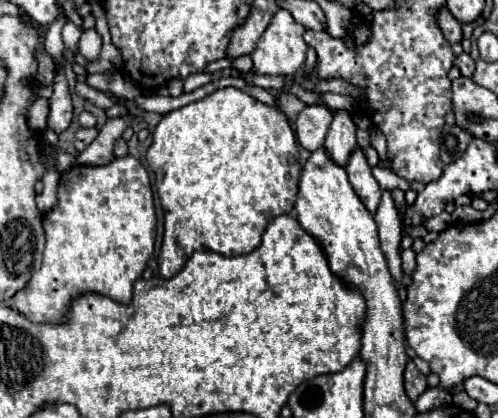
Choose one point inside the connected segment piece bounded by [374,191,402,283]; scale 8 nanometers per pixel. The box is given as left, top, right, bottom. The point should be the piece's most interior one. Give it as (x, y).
(388, 219)

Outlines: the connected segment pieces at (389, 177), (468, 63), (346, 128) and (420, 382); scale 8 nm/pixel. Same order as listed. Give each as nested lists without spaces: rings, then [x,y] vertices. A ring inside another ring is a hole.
[[[375,166],[372,168],[372,173],[380,185],[382,190],[392,190],[398,188],[404,192],[410,189],[409,183],[397,176],[388,168],[380,168]]]
[[[462,53],[460,57],[456,57],[454,65],[460,69],[460,73],[462,73],[464,77],[470,77],[470,75],[474,73],[474,61],[472,61],[472,57],[466,55],[466,53]]]
[[[338,111],[338,115],[334,117],[326,135],[324,149],[336,165],[346,167],[352,151],[356,149],[356,127],[346,111]]]
[[[408,361],[406,371],[404,371],[404,387],[406,387],[406,395],[416,401],[420,393],[426,391],[426,377],[416,369],[414,361]]]

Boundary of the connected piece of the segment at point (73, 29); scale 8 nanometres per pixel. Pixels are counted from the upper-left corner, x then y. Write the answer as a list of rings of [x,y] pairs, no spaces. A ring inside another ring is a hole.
[[[68,21],[66,25],[64,25],[64,29],[62,29],[62,39],[64,39],[64,45],[66,47],[70,47],[70,49],[74,49],[76,47],[76,43],[78,43],[78,39],[80,39],[80,29],[72,23],[72,21]]]

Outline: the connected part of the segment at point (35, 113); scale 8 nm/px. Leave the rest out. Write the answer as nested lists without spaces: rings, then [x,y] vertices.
[[[44,97],[36,99],[28,111],[28,125],[34,131],[42,131],[46,127],[46,117],[48,117],[48,101]]]

